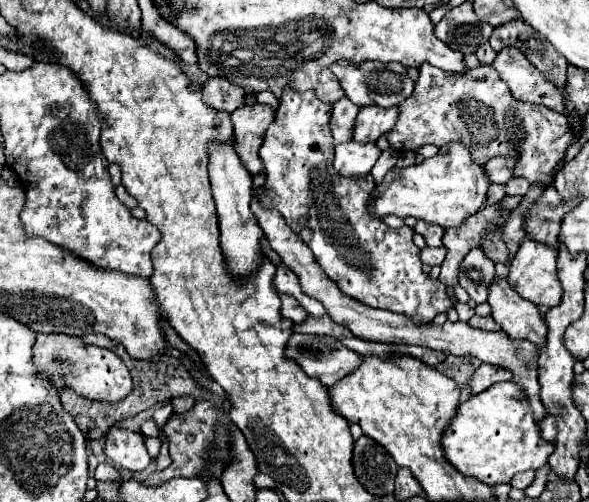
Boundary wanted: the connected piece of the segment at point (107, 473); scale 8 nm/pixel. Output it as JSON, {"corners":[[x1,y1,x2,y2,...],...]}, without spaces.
{"corners":[[100,463,100,465,96,467,96,475,94,475,94,477,100,479,100,481,110,481,110,479,118,479,120,475,118,475,118,471,116,471,112,465]]}

